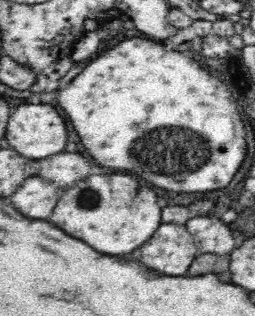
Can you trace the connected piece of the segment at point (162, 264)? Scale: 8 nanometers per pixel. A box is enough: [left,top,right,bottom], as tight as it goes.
[130,224,196,276]

